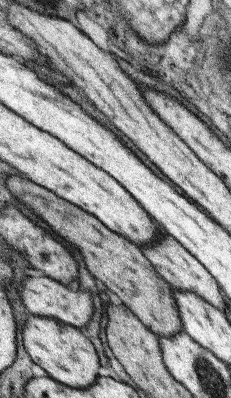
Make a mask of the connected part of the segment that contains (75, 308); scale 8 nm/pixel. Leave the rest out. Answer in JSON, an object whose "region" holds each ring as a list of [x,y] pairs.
{"region":[[[27,277],[21,291],[23,303],[33,309],[35,315],[61,319],[83,327],[95,313],[95,303],[87,291],[71,291],[67,285],[45,277]]]}

